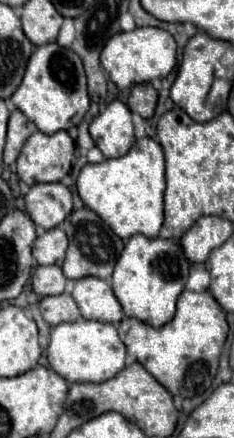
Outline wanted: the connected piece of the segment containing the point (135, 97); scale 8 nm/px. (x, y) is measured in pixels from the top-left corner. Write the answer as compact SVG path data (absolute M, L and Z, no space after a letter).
M136 84L128 98L128 108L138 112L142 118L152 118L156 108L156 90L152 84Z

